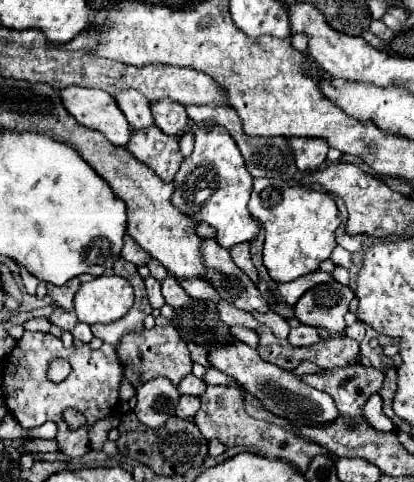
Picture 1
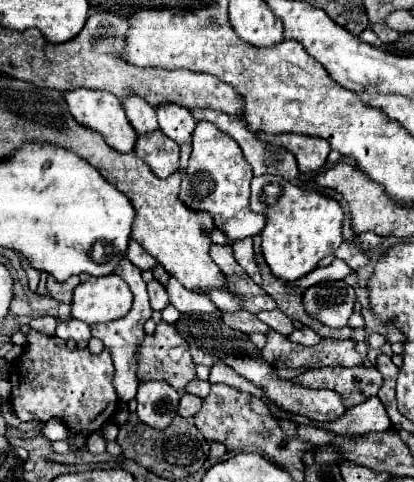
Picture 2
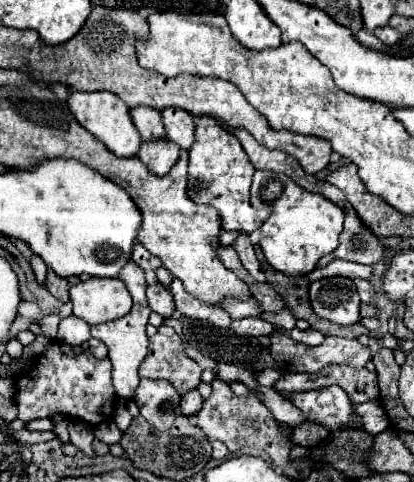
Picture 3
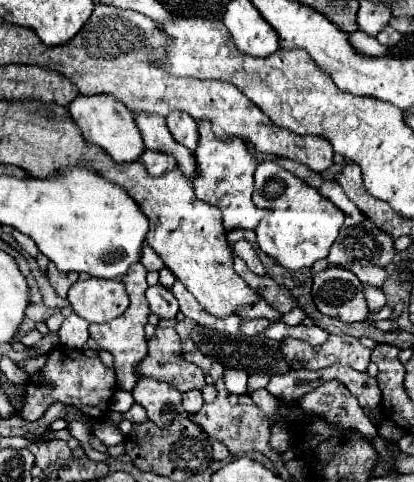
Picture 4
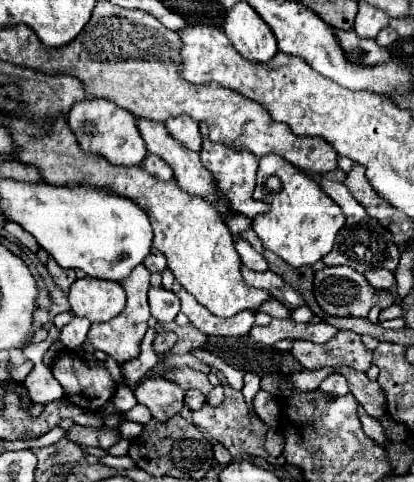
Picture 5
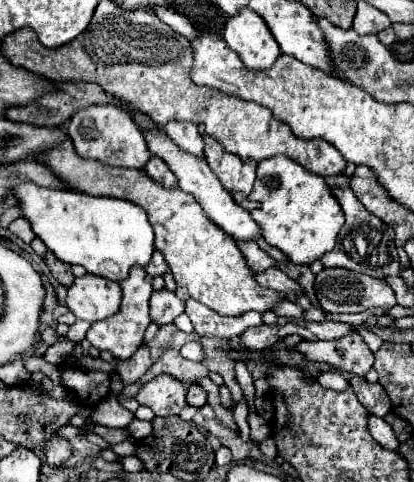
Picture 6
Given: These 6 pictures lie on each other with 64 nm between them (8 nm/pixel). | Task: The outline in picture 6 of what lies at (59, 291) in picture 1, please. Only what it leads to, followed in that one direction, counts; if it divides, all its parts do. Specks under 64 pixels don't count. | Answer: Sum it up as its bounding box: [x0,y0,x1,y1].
[44,250,74,286]

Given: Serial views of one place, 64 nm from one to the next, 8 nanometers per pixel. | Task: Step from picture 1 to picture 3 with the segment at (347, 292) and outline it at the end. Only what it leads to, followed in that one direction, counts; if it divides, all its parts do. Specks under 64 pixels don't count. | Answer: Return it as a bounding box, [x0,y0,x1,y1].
[310,276,360,324]

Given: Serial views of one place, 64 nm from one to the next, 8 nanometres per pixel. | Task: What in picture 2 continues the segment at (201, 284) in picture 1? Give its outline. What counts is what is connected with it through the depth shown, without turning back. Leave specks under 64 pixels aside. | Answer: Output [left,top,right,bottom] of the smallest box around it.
[208,290,244,312]

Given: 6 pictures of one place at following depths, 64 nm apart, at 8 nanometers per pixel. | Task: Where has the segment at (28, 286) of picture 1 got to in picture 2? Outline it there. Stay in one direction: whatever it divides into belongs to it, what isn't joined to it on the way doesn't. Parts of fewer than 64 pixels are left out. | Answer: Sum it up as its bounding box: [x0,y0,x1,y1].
[21,257,39,292]

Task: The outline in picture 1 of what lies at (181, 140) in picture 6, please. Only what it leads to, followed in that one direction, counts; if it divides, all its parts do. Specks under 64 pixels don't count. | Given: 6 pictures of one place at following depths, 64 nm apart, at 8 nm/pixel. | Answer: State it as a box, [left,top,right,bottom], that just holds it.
[152,100,190,138]

